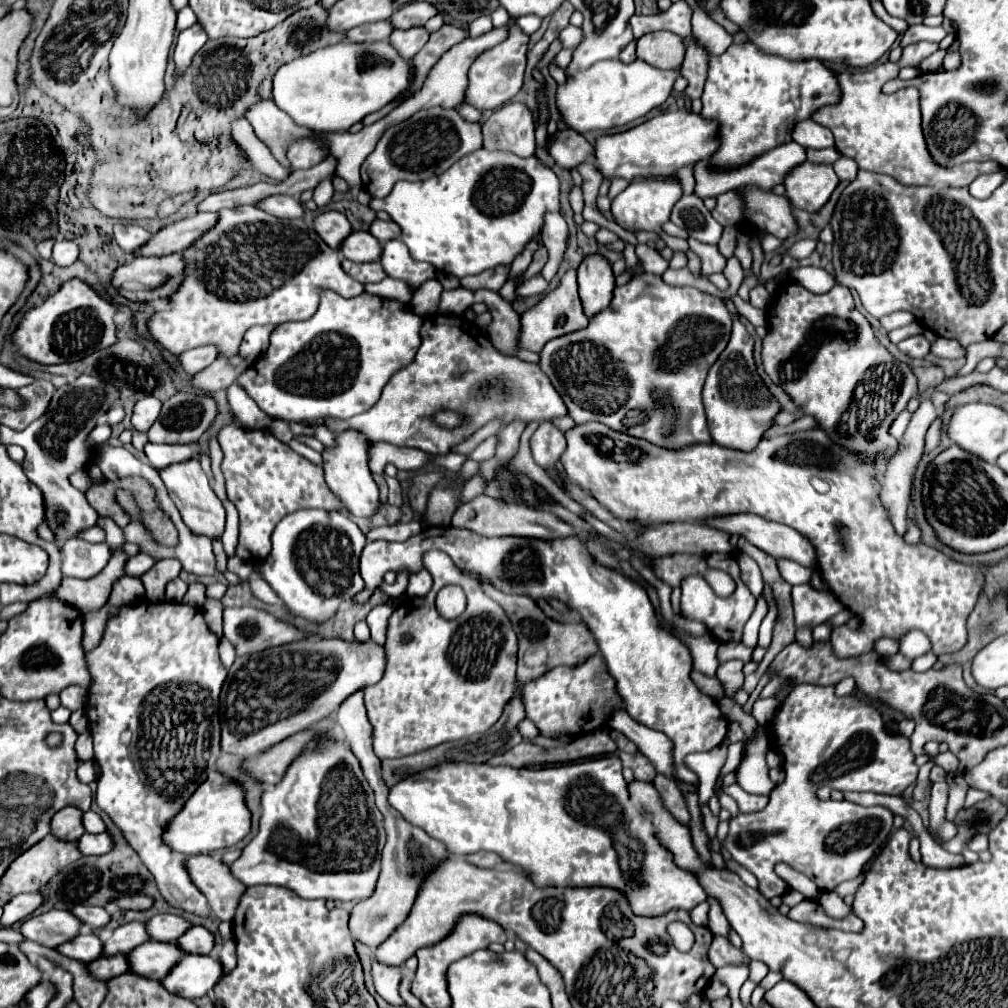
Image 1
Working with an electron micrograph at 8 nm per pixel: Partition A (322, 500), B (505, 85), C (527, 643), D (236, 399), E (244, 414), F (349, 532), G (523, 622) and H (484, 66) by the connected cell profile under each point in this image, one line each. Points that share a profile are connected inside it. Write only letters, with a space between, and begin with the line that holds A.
A
B H
C G
D E
F

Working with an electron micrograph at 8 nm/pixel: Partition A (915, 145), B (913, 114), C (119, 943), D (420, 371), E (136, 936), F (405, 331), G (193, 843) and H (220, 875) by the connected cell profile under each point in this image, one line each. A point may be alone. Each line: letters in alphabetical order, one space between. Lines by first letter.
A B
C E
D
F
G
H

